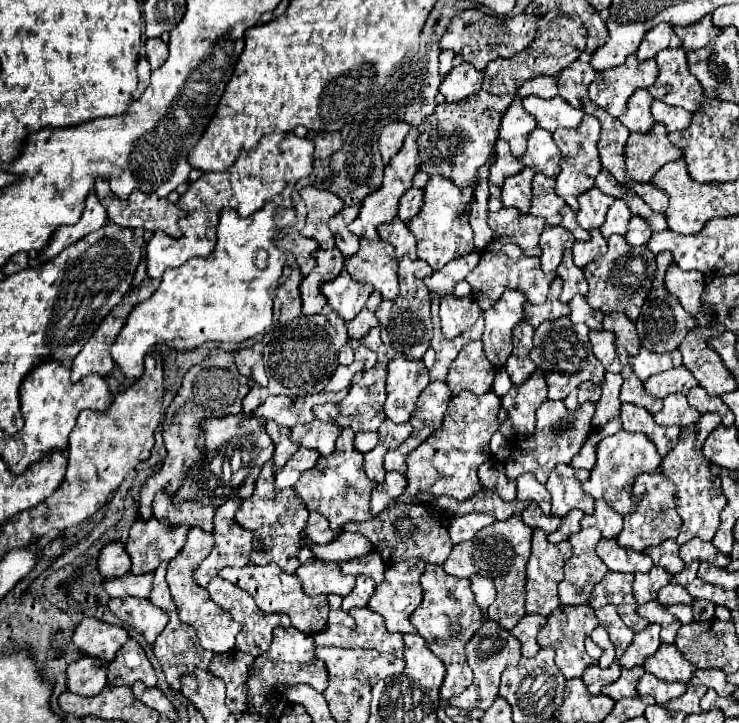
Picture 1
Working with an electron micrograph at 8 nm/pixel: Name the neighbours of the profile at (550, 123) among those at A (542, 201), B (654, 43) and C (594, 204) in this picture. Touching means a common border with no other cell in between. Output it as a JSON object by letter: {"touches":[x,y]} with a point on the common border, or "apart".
{"A":"apart","B":"apart","C":"apart"}

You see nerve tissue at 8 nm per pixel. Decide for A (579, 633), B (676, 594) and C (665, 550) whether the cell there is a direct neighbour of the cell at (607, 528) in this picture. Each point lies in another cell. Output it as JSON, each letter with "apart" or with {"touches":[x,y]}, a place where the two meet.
{"A":"apart","B":"apart","C":"apart"}

